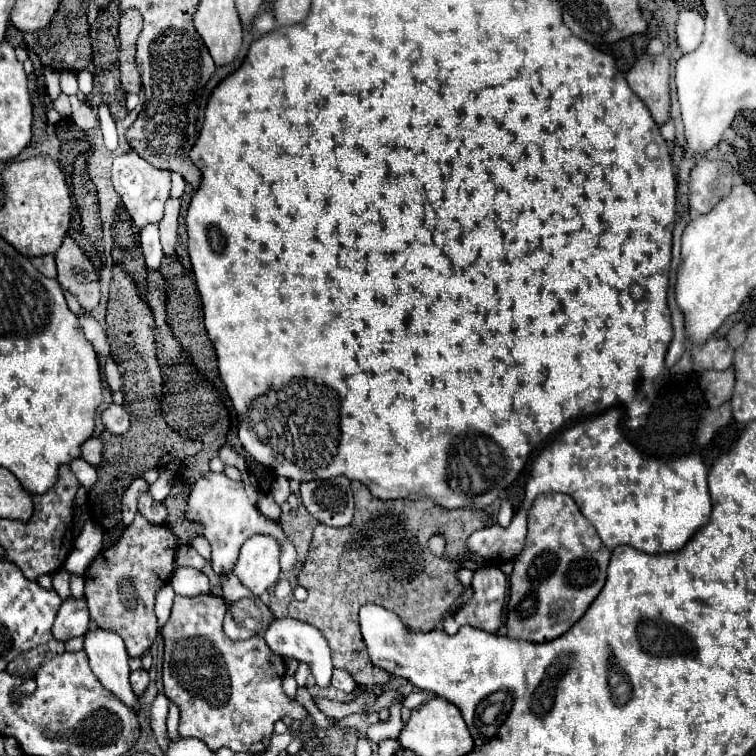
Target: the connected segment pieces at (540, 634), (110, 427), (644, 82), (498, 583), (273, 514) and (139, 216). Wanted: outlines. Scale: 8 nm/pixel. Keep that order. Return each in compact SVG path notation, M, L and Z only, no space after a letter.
M564 493L538 495L528 511L528 537L522 553L514 559L514 571L510 575L510 601L508 601L508 637L544 643L566 633L598 597L606 583L606 567L610 561L610 549L600 541L594 525L580 513L574 499Z
M112 403L112 405L108 405L102 411L102 423L104 423L106 431L116 433L116 435L122 435L130 427L130 415L128 415L128 411L122 405Z
M644 55L628 71L630 89L648 105L658 125L670 119L670 61L668 57Z
M486 567L474 573L474 595L454 615L444 619L444 631L458 631L462 625L470 625L482 631L498 631L502 625L502 611L506 603L508 577L500 567Z
M261 492L258 496L257 507L266 517L274 520L280 519L281 507L275 502L271 493Z
M128 151L114 159L112 183L138 229L142 229L144 225L150 225L150 223L156 225L162 219L164 203L170 199L170 173L168 171L160 171L160 169L152 167L148 161L144 161L142 157L138 157L138 153Z

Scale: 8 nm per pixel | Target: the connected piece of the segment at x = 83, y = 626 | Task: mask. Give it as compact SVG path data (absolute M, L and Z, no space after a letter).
M68 599L62 603L56 621L52 625L52 633L56 641L68 641L72 637L82 637L88 631L90 617L84 599Z

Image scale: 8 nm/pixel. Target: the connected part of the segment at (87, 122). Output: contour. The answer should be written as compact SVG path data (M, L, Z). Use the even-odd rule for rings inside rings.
M72 95L72 97L68 97L68 99L70 99L70 105L72 105L72 119L74 119L74 123L76 123L80 129L94 129L94 127L98 127L96 109L82 105L76 95Z

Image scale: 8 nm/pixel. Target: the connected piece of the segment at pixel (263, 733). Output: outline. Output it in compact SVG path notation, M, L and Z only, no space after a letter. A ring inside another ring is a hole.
M176 595L174 597L174 607L172 607L172 615L168 619L168 623L162 627L162 637L164 637L164 695L174 701L180 709L180 735L184 739L192 737L192 739L200 739L202 743L206 743L206 747L210 751L218 751L220 747L228 747L232 751L248 751L248 753L262 753L266 751L266 747L270 745L270 737L272 737L272 727L274 723L284 715L292 715L292 719L300 719L300 705L290 701L282 689L282 679L286 675L286 665L284 665L284 659L274 655L270 651L270 647L266 645L266 641L256 635L256 637L250 637L250 639L242 639L242 641L230 641L230 637L224 635L224 629L222 629L222 621L224 621L224 613L226 613L226 605L224 605L224 599L220 597L214 597L214 595L198 595L198 597L182 597L182 595Z

